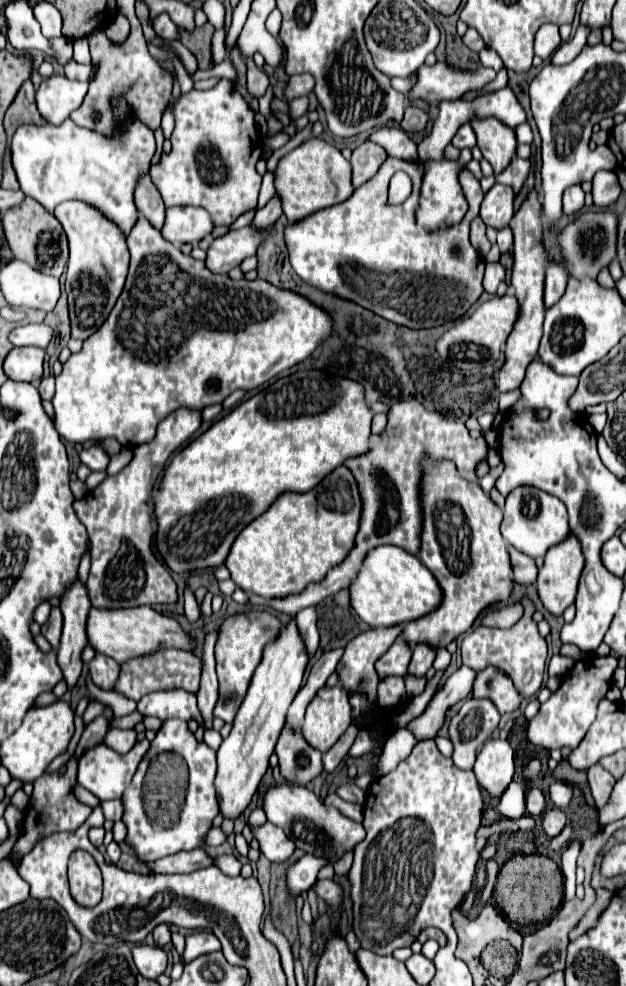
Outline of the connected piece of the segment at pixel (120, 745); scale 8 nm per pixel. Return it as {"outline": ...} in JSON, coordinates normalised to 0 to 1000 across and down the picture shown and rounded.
{"outline":[[[181,738],[168,746],[168,755],[184,763],[206,763],[216,757],[216,740],[190,740]]]}

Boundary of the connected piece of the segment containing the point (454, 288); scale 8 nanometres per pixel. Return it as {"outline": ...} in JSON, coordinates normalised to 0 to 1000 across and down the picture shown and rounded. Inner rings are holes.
{"outline":[[[621,158],[599,183],[570,191],[551,205],[458,227],[455,249],[462,268],[494,290],[561,304],[637,331],[692,333],[708,327],[724,327],[772,298],[768,284],[775,274],[775,266],[749,245],[749,229],[765,217],[772,203],[768,187],[749,172],[733,176],[733,185],[749,205],[740,227],[730,227],[730,231],[704,231],[701,235],[669,235],[663,215],[669,209],[673,172],[666,166]],[[637,172],[657,178],[660,193],[644,207],[625,209],[618,207],[618,191],[625,178]]]}

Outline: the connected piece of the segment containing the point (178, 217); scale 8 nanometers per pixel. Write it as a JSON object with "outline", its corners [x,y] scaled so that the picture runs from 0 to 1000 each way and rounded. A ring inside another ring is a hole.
{"outline":[[[276,209],[264,213],[264,225],[257,231],[257,239],[286,249],[286,247],[315,247],[321,241],[334,239],[340,233],[337,219],[324,215],[324,211],[308,209]]]}

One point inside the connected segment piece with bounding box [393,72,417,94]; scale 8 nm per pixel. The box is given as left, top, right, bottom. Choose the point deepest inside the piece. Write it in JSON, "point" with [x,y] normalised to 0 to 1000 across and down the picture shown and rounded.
{"point":[645,86]}

